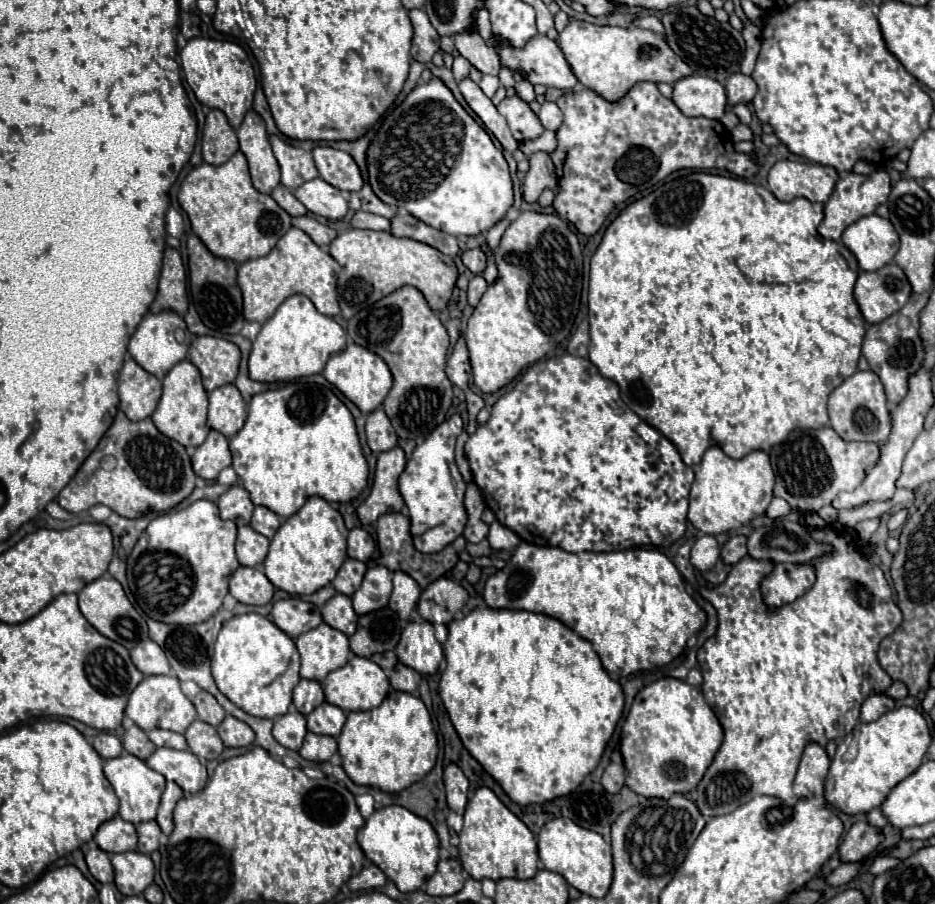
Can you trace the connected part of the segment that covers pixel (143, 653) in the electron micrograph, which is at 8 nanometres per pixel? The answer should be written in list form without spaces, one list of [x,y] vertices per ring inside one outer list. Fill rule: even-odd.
[[[143,640],[141,644],[137,644],[131,650],[131,660],[133,660],[133,664],[145,676],[151,676],[151,674],[169,674],[169,670],[171,670],[163,648],[159,644],[155,644],[153,640]]]

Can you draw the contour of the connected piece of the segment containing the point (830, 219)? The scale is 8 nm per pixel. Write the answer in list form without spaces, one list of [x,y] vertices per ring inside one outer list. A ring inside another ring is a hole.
[[[873,170],[869,176],[861,176],[861,174],[855,174],[855,172],[849,172],[845,178],[839,178],[837,180],[837,186],[831,194],[831,198],[827,200],[825,204],[825,218],[823,222],[819,224],[819,234],[827,240],[839,240],[843,230],[857,222],[859,218],[863,216],[869,216],[877,210],[879,204],[885,204],[887,198],[889,198],[889,190],[891,190],[891,184],[889,184],[889,174],[887,172],[879,172],[879,170]]]

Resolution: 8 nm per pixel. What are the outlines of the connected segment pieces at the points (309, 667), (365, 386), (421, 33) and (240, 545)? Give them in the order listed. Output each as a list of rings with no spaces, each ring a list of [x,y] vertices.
[[[325,622],[301,634],[295,644],[301,654],[301,678],[319,682],[331,670],[345,666],[351,652],[349,638]]]
[[[347,344],[345,350],[333,354],[323,368],[323,376],[331,384],[335,384],[355,406],[359,406],[359,410],[363,414],[369,414],[369,412],[373,412],[373,408],[379,408],[383,404],[387,392],[393,386],[393,376],[389,372],[387,364],[383,362],[383,358],[359,344]]]
[[[413,8],[409,10],[409,18],[413,22],[413,40],[411,40],[411,58],[417,62],[431,62],[433,54],[439,50],[439,34],[431,26],[429,18],[425,16],[423,10]]]
[[[251,526],[239,528],[235,552],[241,566],[259,568],[267,556],[267,550],[269,550],[269,540],[263,534],[255,532]]]

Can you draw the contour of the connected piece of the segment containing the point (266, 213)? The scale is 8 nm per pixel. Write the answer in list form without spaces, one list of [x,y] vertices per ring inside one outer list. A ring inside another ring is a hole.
[[[237,152],[221,166],[201,164],[193,168],[179,190],[179,204],[191,220],[193,232],[219,258],[245,262],[267,256],[277,240],[291,228],[291,216],[269,196],[251,184],[247,160]]]

